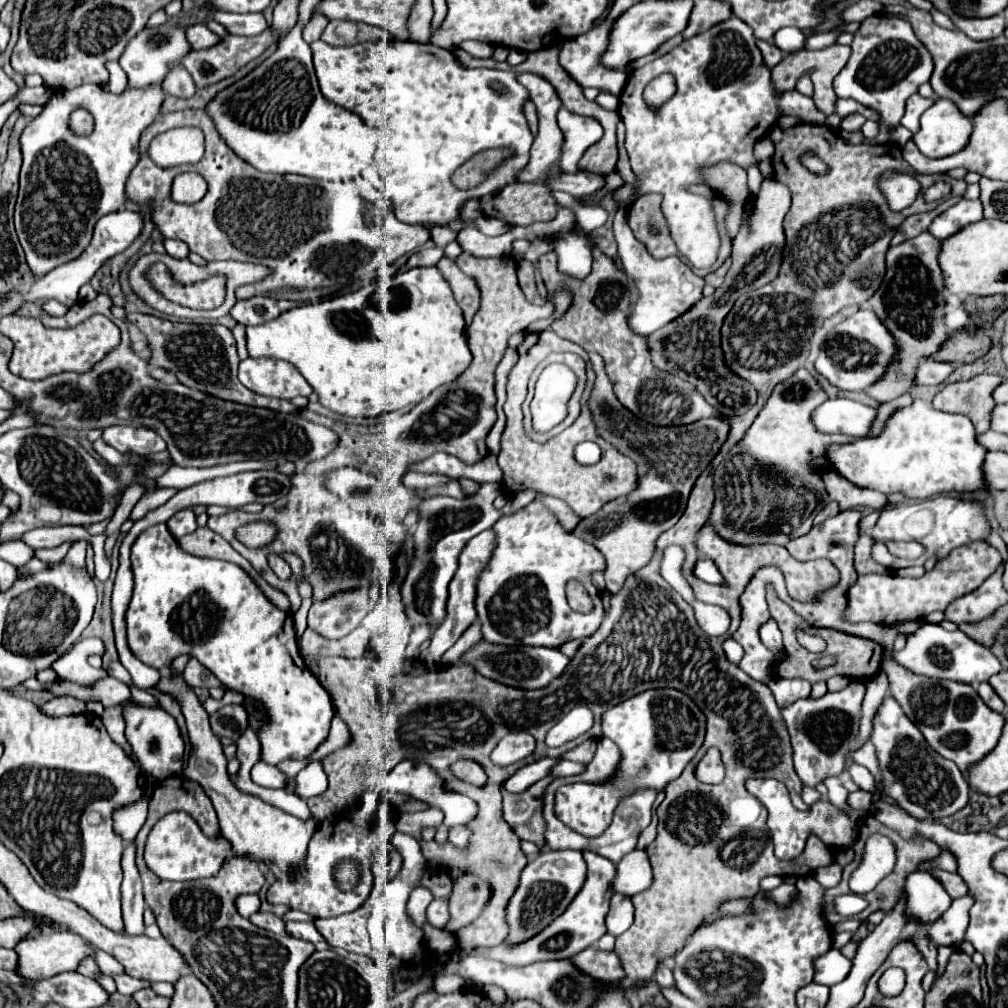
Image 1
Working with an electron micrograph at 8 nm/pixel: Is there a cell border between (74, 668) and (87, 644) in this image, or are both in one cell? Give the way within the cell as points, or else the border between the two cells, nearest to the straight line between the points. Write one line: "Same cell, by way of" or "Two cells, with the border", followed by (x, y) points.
Same cell, by way of (78, 656)

